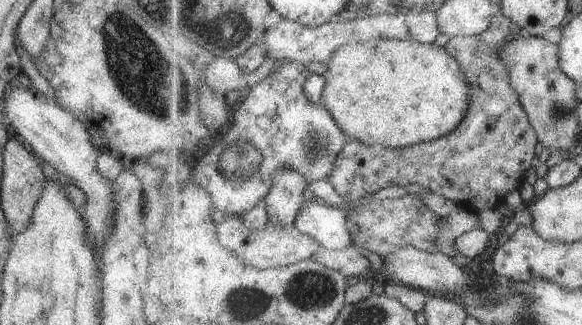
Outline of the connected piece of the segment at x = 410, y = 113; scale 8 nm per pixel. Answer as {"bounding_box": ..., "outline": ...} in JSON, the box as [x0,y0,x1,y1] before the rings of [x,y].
{"bounding_box":[321,38,470,148],"outline":[[[377,38],[368,42],[359,42],[347,44],[340,47],[334,53],[332,61],[328,64],[327,71],[323,74],[325,77],[325,87],[321,93],[321,102],[334,115],[336,122],[345,132],[349,139],[361,140],[364,144],[385,145],[386,148],[406,148],[412,145],[420,144],[439,139],[449,135],[457,129],[457,126],[465,119],[470,106],[470,87],[466,80],[466,73],[456,57],[445,46],[421,43],[415,40],[384,40]]]}

